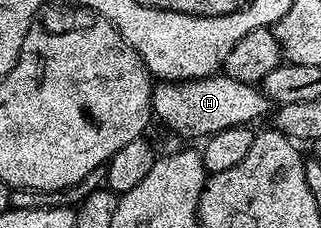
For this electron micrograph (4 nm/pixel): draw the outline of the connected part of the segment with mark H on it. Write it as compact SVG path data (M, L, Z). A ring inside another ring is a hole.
M216 73L208 79L192 79L190 81L159 81L154 84L151 92L151 110L156 120L160 119L171 131L176 131L183 141L202 141L207 136L217 133L221 129L246 127L255 125L258 119L263 119L272 114L273 104L265 92L258 86L241 81L233 81L233 77Z

